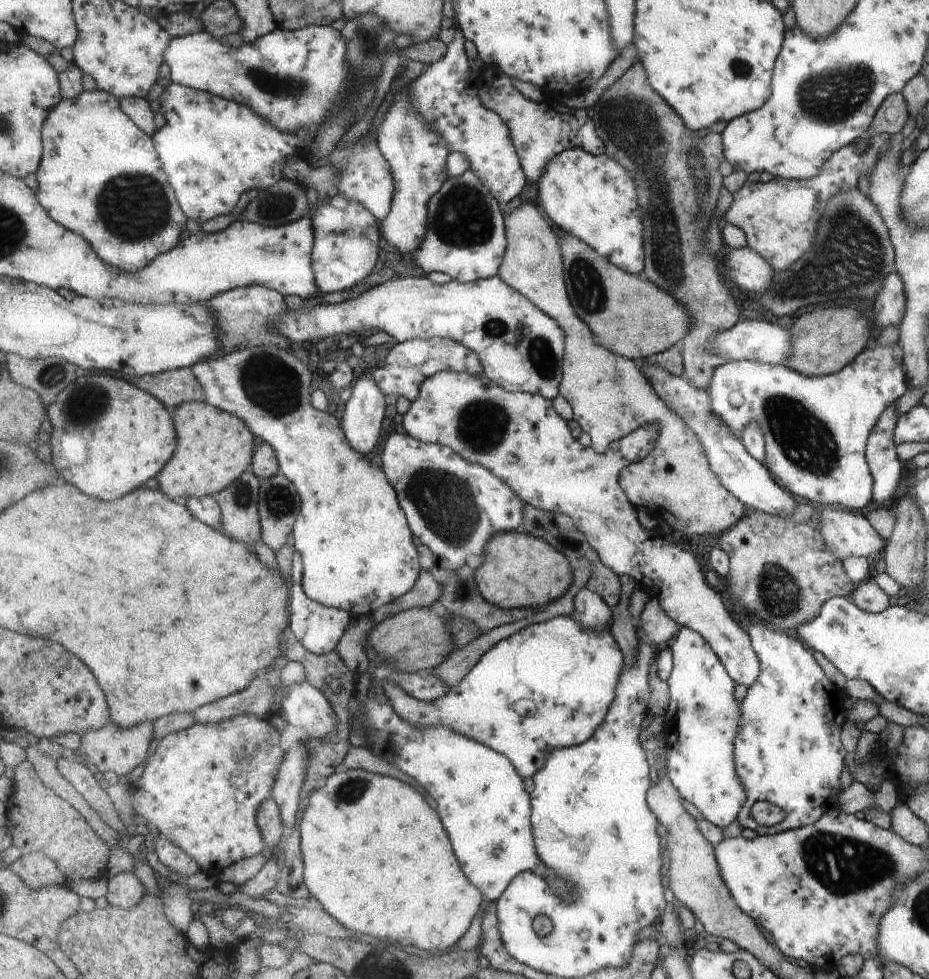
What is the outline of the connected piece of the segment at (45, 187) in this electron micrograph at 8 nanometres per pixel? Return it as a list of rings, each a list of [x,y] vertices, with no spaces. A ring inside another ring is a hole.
[[[100,88],[85,90],[78,98],[65,98],[52,111],[52,118],[48,118],[48,126],[44,128],[46,154],[38,178],[40,202],[44,202],[48,214],[52,214],[52,218],[56,218],[60,224],[88,238],[103,261],[133,273],[151,265],[155,258],[180,244],[189,216],[180,206],[155,138],[124,112],[121,100]]]

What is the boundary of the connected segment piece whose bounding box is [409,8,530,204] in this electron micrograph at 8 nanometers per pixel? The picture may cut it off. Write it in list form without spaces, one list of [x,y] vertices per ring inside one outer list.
[[[454,8],[454,10],[456,11],[453,18],[456,38],[449,45],[448,56],[441,61],[427,65],[426,70],[416,80],[411,81],[412,84],[409,83],[411,98],[418,104],[420,112],[427,119],[427,122],[434,123],[439,133],[446,136],[447,142],[451,144],[452,152],[458,151],[467,155],[472,163],[471,170],[476,171],[481,176],[486,186],[502,204],[504,202],[508,204],[508,202],[516,200],[526,190],[530,180],[515,147],[515,139],[508,123],[496,111],[484,106],[480,88],[481,80],[479,74],[474,75],[470,70],[470,62],[468,62],[470,58],[466,54],[466,46],[464,46],[467,36],[459,24],[457,9]]]

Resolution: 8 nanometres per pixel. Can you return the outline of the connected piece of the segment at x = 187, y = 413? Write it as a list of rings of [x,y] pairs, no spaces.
[[[208,401],[184,403],[173,410],[180,430],[179,449],[172,462],[158,476],[160,488],[168,498],[212,497],[226,490],[251,470],[255,460],[256,435],[243,418],[230,414]]]

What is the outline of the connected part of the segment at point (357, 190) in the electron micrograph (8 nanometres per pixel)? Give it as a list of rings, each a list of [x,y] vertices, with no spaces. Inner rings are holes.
[[[369,134],[364,135],[352,147],[345,150],[336,150],[329,159],[341,166],[340,190],[349,199],[360,201],[367,209],[376,215],[382,224],[392,212],[395,200],[395,175],[393,166],[387,156],[380,150],[380,145],[375,139],[370,139]]]

